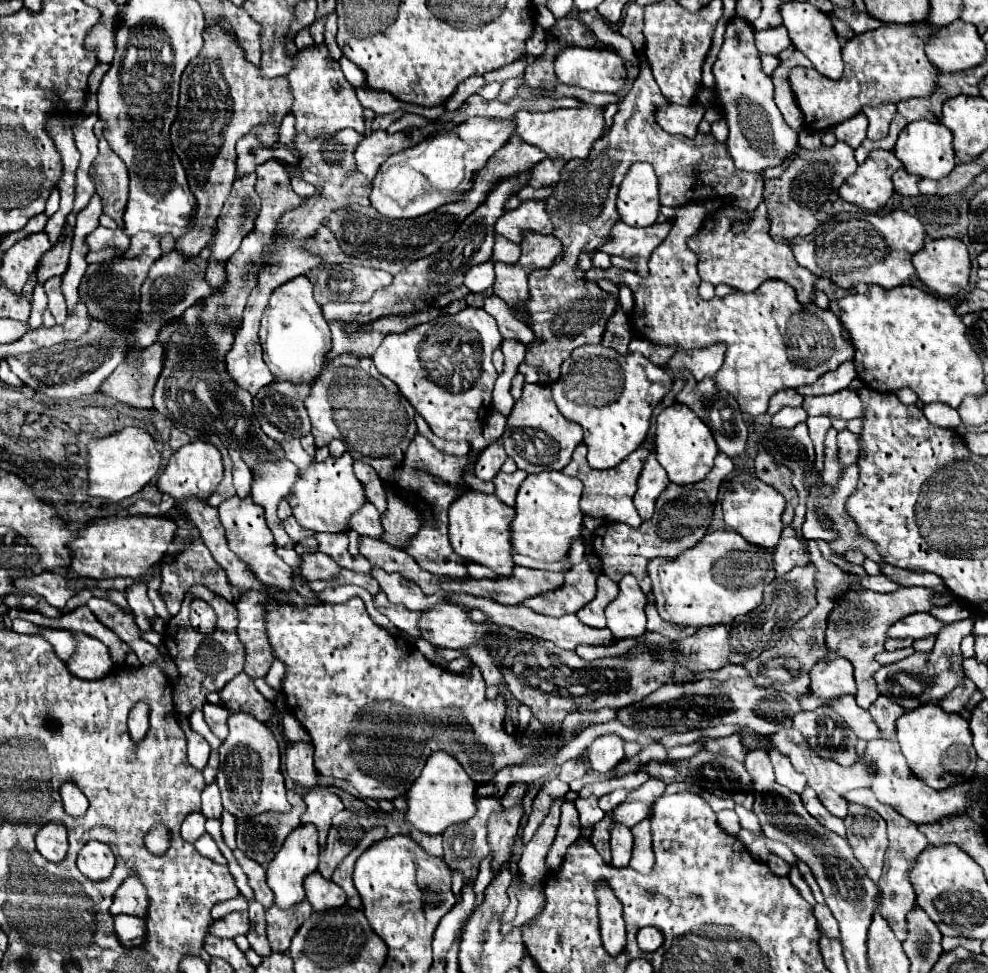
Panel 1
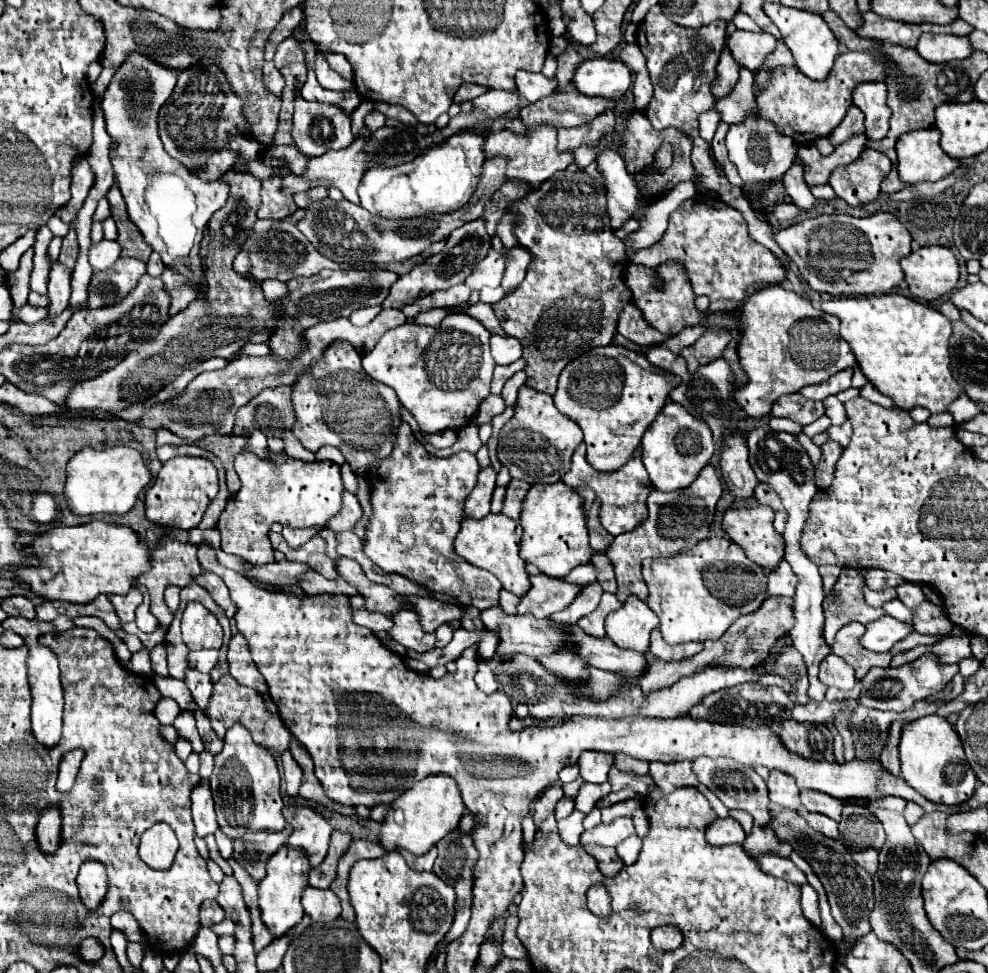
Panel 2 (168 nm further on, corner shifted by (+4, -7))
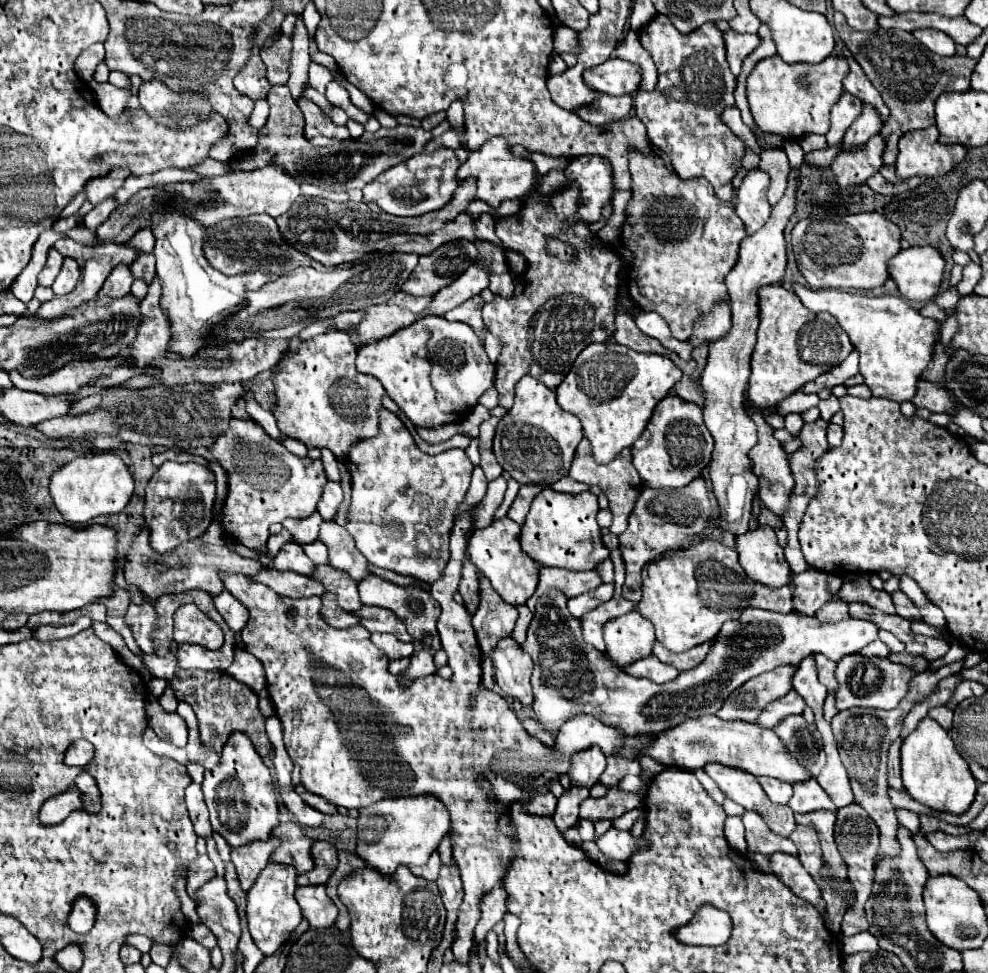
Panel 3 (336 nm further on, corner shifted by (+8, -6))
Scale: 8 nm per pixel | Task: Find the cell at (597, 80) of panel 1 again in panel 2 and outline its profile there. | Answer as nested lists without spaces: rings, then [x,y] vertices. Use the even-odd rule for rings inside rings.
[[[606,57],[584,59],[574,69],[574,85],[582,95],[620,99],[632,83],[632,73],[622,61]]]

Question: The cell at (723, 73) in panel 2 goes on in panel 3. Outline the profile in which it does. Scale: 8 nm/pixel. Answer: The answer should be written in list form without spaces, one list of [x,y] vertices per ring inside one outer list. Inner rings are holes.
[[[726,107],[722,113],[722,120],[747,146],[759,155],[760,148],[756,137],[751,129],[744,125],[737,107]]]

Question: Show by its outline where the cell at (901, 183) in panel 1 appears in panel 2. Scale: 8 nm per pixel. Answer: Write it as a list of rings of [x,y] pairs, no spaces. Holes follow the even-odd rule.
[[[892,169],[890,171],[890,175],[882,181],[882,195],[890,195],[890,193],[896,193],[896,191],[900,191],[900,189],[904,189],[906,185],[898,179],[898,171],[896,169]]]

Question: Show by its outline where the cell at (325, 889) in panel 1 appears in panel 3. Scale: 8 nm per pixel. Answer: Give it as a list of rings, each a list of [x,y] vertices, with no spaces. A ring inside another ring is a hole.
[[[302,886],[296,890],[296,902],[302,908],[304,918],[308,920],[310,928],[330,928],[336,922],[338,908],[328,898],[324,886]]]

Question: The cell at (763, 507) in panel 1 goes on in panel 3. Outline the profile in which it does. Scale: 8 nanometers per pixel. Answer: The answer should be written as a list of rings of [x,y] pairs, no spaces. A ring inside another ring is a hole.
[[[760,526],[754,532],[742,534],[736,540],[740,566],[750,580],[770,588],[782,588],[790,584],[790,566],[784,558],[784,550],[776,540],[776,532],[770,526]]]

